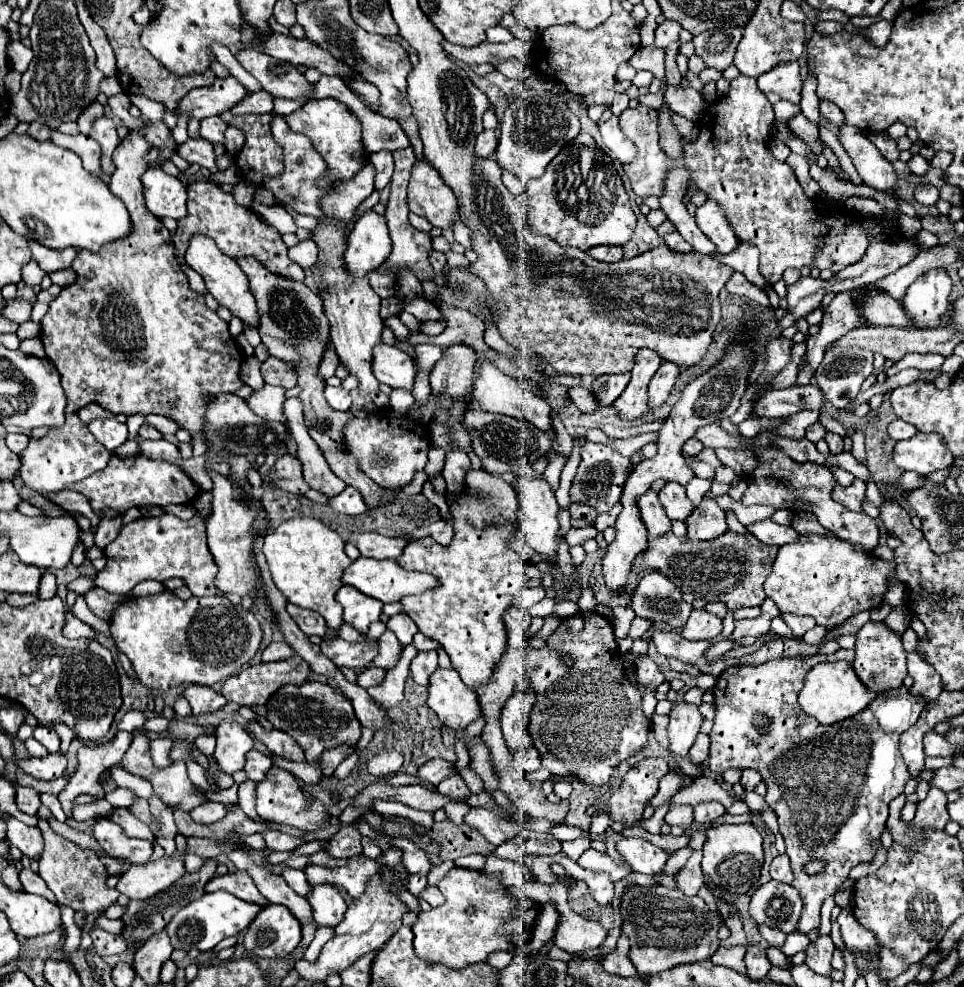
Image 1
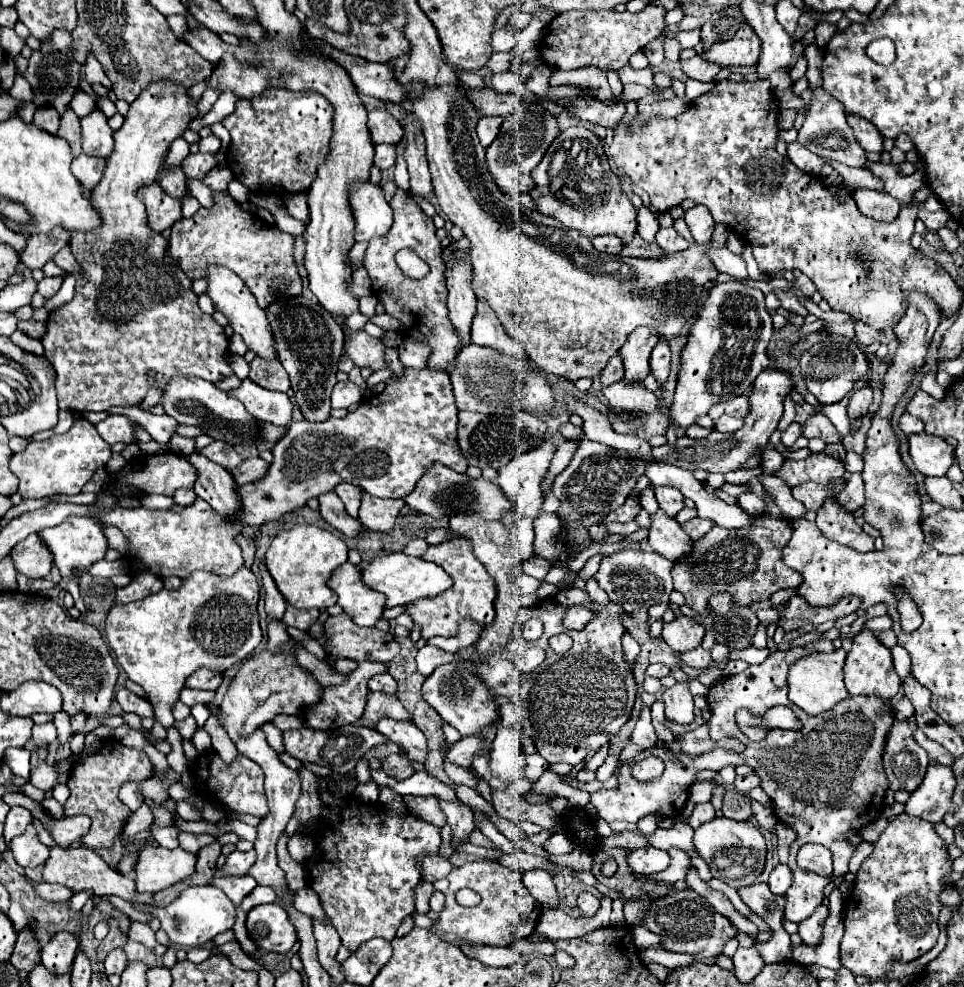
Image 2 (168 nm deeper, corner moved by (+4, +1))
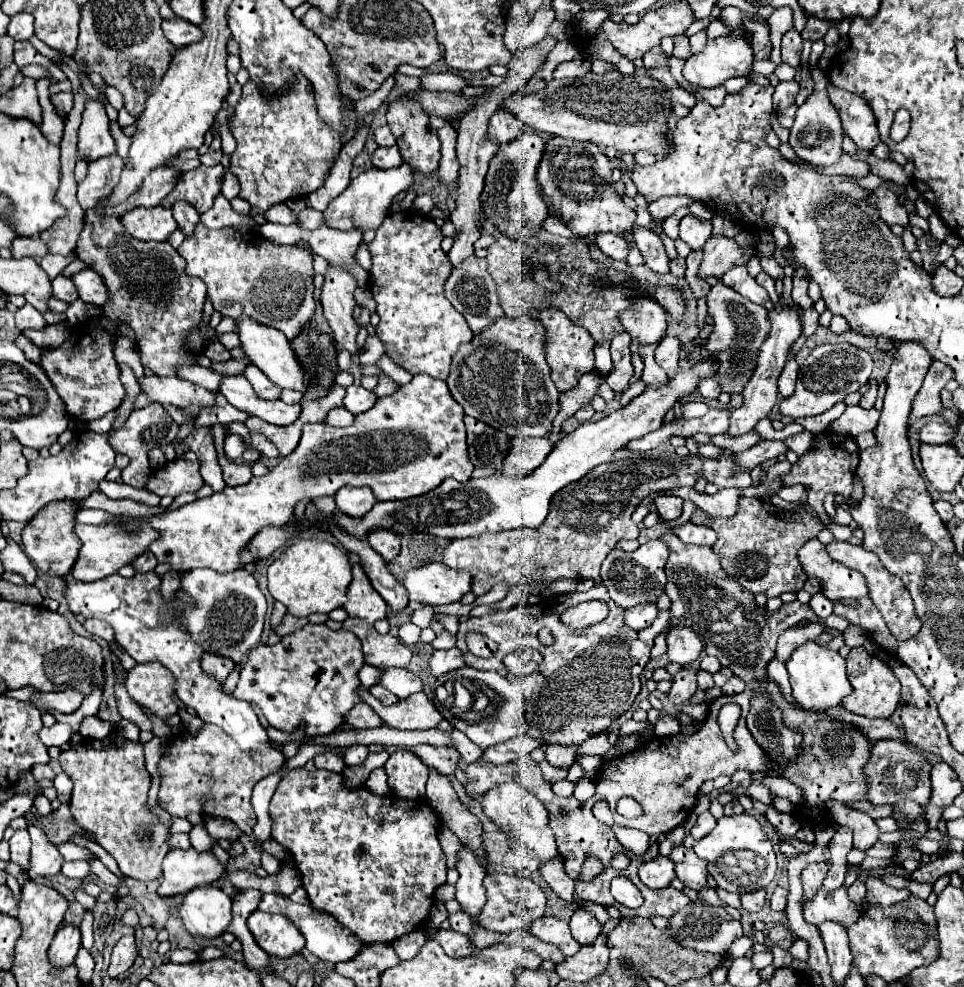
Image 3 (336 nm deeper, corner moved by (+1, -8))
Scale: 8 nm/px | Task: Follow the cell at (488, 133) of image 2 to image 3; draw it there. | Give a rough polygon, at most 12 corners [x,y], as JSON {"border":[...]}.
{"border":[[498,108],[488,132],[506,144],[522,132],[518,114]]}

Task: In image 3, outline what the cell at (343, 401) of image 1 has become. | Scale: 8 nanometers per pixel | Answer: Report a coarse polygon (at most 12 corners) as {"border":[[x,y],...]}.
{"border":[[362,386],[346,388],[344,408],[352,414],[370,410],[378,396]]}

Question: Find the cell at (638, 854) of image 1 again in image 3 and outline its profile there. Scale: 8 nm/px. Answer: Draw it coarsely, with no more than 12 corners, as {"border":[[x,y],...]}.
{"border":[[658,858],[640,866],[640,880],[660,890],[676,878],[670,858]]}

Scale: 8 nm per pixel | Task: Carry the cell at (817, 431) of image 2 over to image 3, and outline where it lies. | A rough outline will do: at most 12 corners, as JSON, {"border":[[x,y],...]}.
{"border":[[812,432],[786,438],[784,444],[802,456],[814,442]]}

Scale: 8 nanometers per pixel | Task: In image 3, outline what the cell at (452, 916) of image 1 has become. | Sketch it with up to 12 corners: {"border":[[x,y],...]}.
{"border":[[488,874],[478,924],[496,932],[544,916],[546,896],[530,878]]}

